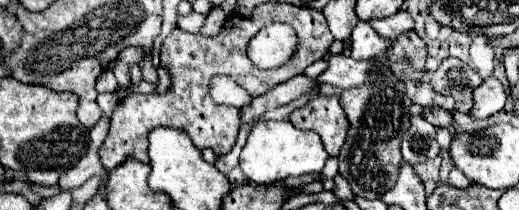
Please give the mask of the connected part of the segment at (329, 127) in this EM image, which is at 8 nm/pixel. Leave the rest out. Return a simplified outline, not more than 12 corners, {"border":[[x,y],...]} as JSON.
{"border":[[315,96],[289,120],[321,136],[329,156],[345,142],[347,120],[337,96]]}

